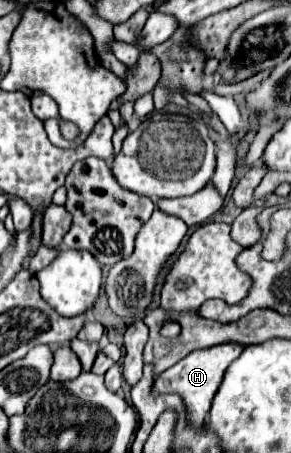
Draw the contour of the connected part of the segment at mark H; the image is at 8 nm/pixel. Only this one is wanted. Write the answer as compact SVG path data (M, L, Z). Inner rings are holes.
M227 342L227 344L219 344L219 346L211 346L205 350L193 350L189 356L185 356L183 360L179 360L175 366L167 368L163 374L159 374L159 382L155 384L157 392L165 392L165 390L177 390L177 394L181 394L185 398L185 404L189 406L189 418L193 418L193 422L203 424L211 404L213 404L213 396L217 394L217 388L221 386L223 374L229 368L229 364L241 356L241 352L245 350L245 346L235 344L235 342Z

